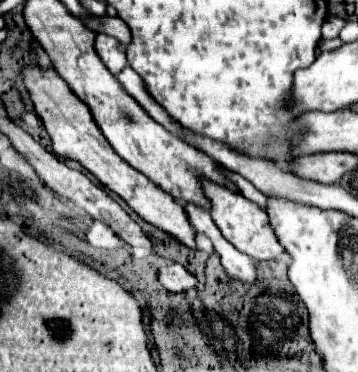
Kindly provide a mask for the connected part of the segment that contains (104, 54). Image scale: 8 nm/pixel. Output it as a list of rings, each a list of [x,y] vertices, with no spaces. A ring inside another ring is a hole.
[[[97,34],[95,50],[111,74],[119,74],[127,66],[125,50],[115,38],[111,38],[107,34]]]

